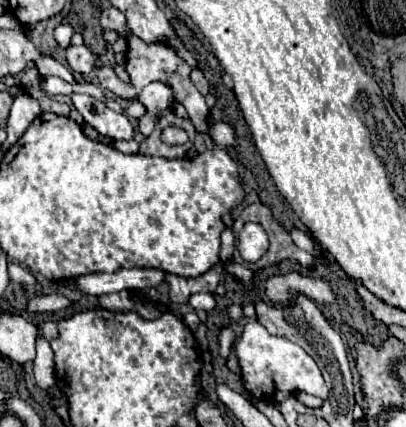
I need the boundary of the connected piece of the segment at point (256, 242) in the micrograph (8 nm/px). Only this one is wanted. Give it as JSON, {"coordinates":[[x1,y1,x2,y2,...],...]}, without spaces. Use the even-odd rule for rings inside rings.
{"coordinates":[[246,224,240,232,240,248,246,262,258,262,268,252,268,234,260,224]]}

